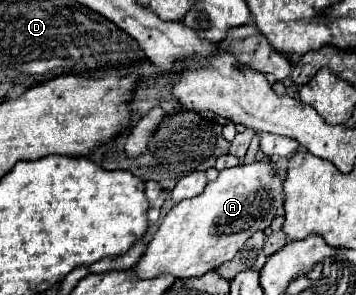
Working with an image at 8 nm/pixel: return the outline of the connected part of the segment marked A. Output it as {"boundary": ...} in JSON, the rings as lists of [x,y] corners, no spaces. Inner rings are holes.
{"boundary":[[[265,161],[225,169],[215,181],[207,183],[203,193],[177,203],[163,217],[163,223],[131,271],[139,279],[159,275],[173,275],[177,279],[201,277],[233,259],[255,231],[269,227],[279,207],[283,207],[283,181]]]}

